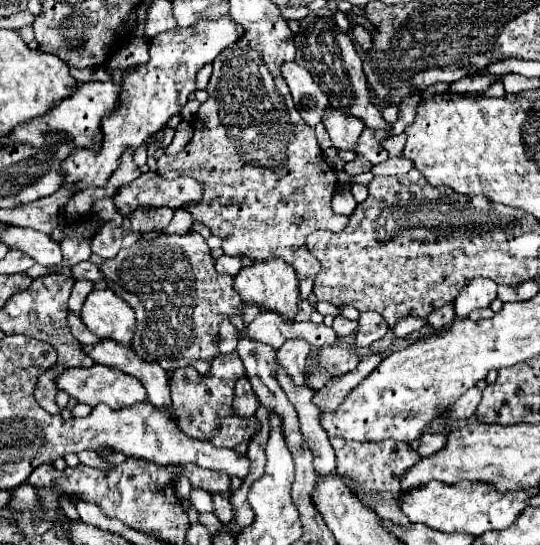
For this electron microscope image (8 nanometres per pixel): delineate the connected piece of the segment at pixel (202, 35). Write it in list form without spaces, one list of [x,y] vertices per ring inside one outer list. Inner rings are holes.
[[[219,17],[217,21],[201,19],[197,25],[187,29],[173,29],[159,33],[149,43],[149,61],[145,65],[135,65],[129,69],[127,75],[123,75],[123,89],[119,97],[119,107],[103,119],[101,131],[103,131],[103,149],[101,153],[93,153],[89,149],[75,149],[73,155],[63,163],[61,171],[65,175],[65,181],[69,187],[77,185],[77,189],[85,187],[103,187],[107,185],[111,173],[119,167],[119,157],[123,149],[127,147],[139,147],[143,141],[153,135],[155,131],[161,131],[167,121],[181,111],[181,107],[187,103],[187,97],[195,91],[195,75],[197,71],[213,63],[213,59],[233,45],[237,39],[241,39],[241,27],[235,25],[229,17]]]

